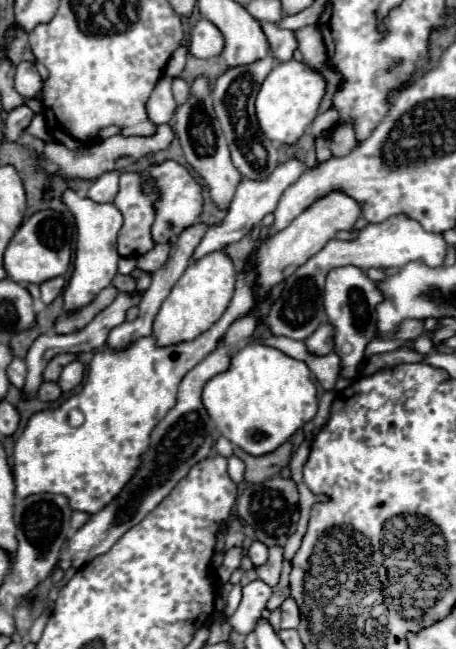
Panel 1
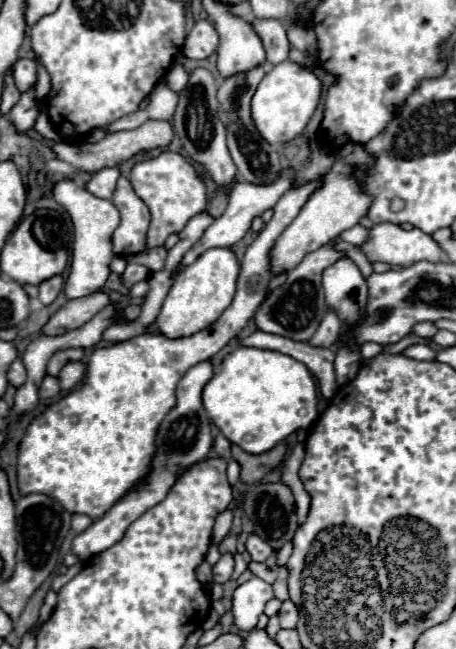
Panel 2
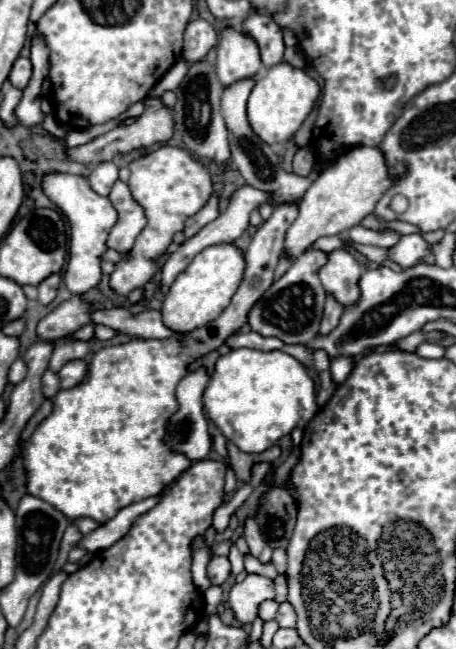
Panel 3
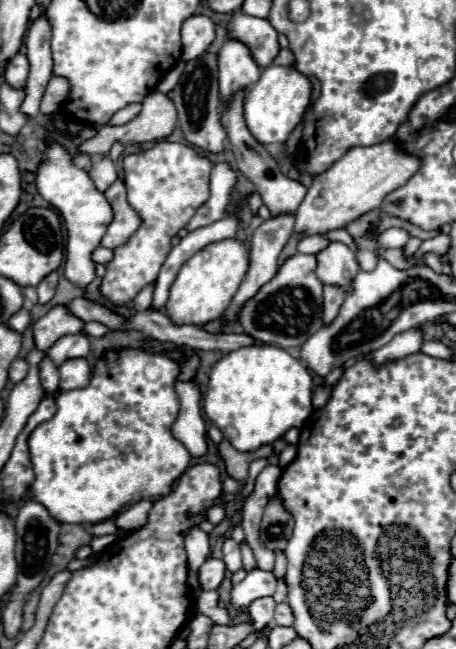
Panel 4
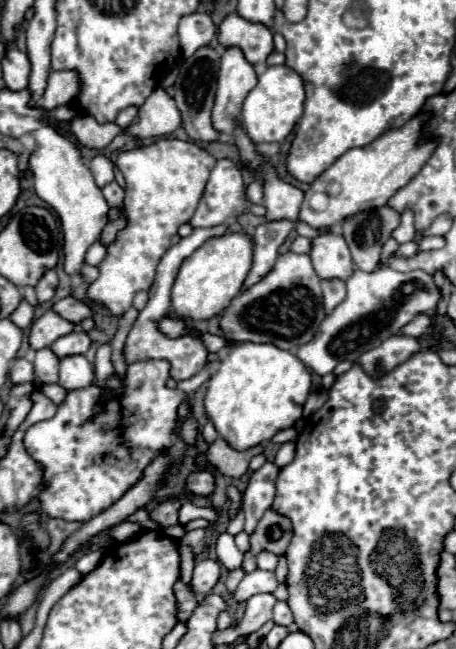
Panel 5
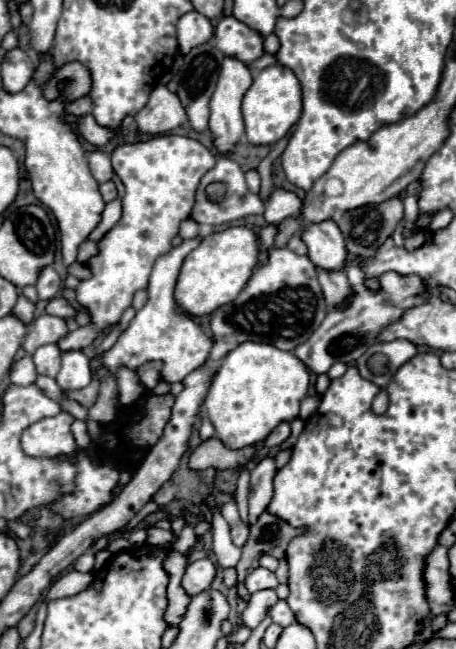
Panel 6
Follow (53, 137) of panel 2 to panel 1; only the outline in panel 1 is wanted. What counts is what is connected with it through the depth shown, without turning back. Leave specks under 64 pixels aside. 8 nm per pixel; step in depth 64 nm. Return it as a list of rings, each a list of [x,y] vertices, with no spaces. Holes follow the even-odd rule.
[[[36,114],[36,116],[32,118],[32,122],[30,122],[30,126],[26,128],[26,132],[32,134],[32,136],[36,136],[36,138],[40,138],[40,140],[44,140],[44,142],[50,140],[50,134],[46,132],[46,122],[44,122],[44,116],[42,116],[42,114]]]

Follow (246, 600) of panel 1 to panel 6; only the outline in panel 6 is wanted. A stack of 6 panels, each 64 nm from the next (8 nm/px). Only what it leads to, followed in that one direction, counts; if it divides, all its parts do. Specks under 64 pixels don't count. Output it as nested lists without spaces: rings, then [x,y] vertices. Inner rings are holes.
[[[256,568],[246,580],[244,580],[244,586],[248,588],[250,594],[258,592],[258,590],[264,590],[264,588],[276,588],[278,586],[278,580],[276,580],[276,574],[266,570],[266,568]]]

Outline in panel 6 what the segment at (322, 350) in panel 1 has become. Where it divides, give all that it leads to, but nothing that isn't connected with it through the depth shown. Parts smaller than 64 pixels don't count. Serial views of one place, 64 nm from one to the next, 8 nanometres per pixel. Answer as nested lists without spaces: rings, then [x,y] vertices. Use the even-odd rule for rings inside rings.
[[[316,270],[318,272],[318,280],[324,292],[324,300],[330,308],[336,308],[338,304],[342,304],[350,292],[350,284],[346,278],[344,270],[336,270],[336,272],[324,272],[324,270]]]

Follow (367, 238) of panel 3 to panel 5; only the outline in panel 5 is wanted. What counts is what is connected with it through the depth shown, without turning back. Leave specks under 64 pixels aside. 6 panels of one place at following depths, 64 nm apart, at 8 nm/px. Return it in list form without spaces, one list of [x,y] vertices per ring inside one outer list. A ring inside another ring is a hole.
[[[406,210],[406,212],[402,214],[400,226],[396,228],[396,232],[392,232],[392,238],[394,238],[398,244],[404,244],[404,242],[408,242],[408,240],[414,240],[414,232],[416,232],[416,228],[414,228],[414,216],[412,216],[410,210]]]

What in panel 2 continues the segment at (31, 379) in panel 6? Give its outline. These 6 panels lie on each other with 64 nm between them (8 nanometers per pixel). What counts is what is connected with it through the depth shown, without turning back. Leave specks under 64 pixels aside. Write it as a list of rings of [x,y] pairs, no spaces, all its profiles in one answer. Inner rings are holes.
[[[16,358],[16,360],[12,362],[10,370],[8,370],[8,382],[10,382],[12,386],[20,388],[20,386],[24,384],[24,380],[26,380],[26,368],[24,368],[22,360],[20,360],[20,358]]]

